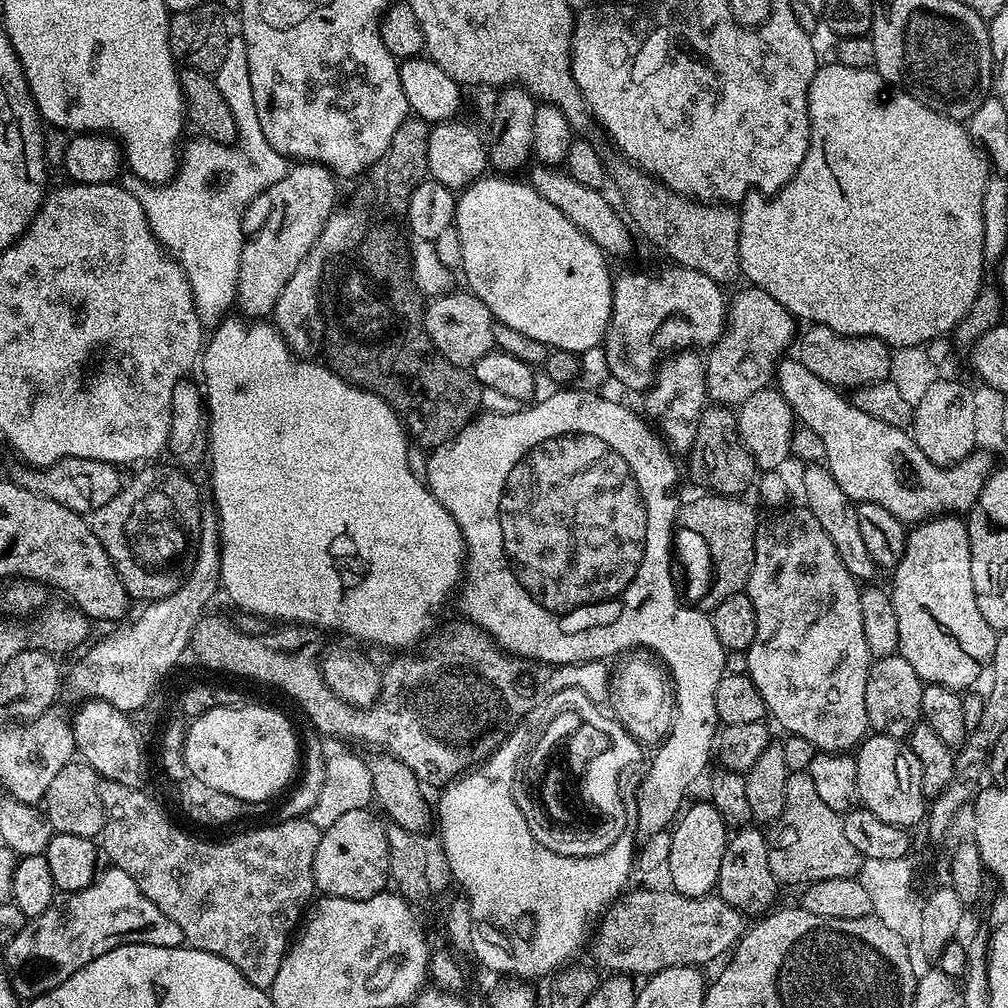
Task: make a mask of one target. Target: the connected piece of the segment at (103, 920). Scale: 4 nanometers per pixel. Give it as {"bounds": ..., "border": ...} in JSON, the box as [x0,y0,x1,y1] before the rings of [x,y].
{"bounds":[3,866,185,1002],"border":[[[115,866],[101,871],[91,884],[87,884],[80,892],[60,892],[51,906],[41,916],[33,916],[28,925],[3,949],[3,963],[8,965],[12,977],[12,988],[21,1001],[27,1002],[62,986],[66,978],[70,978],[78,970],[82,970],[94,958],[127,944],[145,944],[159,948],[178,948],[185,943],[182,930],[178,930],[178,922],[170,922],[142,890],[138,890],[138,882],[126,874],[126,870]]]}

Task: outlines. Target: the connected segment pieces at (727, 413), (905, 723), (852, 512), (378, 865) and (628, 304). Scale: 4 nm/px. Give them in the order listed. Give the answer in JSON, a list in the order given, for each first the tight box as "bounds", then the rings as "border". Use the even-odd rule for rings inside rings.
[{"bounds":[686,405,758,495],"border":[[[707,405],[700,415],[696,441],[686,458],[691,478],[700,486],[709,485],[712,487],[709,489],[717,495],[741,495],[758,474],[753,456],[740,440],[736,417],[737,415],[725,405]]]},{"bounds":[866,654,924,736],"border":[[[897,654],[873,659],[866,678],[866,714],[869,729],[882,736],[911,736],[912,729],[922,720],[920,711],[924,685],[914,666],[910,666],[904,656]]]},{"bounds":[804,466,878,582],"border":[[[808,466],[804,472],[804,500],[808,511],[818,518],[822,530],[834,542],[834,550],[838,550],[838,558],[842,558],[842,566],[846,566],[848,573],[858,582],[868,582],[872,575],[878,572],[874,558],[870,558],[870,550],[866,550],[866,541],[862,538],[862,530],[858,526],[856,504],[838,486],[831,472],[824,466]]]},{"bounds":[314,808,390,900],"border":[[[359,808],[358,810],[350,810],[350,814],[342,814],[342,818],[338,818],[338,822],[334,822],[334,826],[321,831],[318,850],[314,854],[314,882],[324,896],[337,896],[347,900],[365,900],[385,891],[390,880],[385,827],[385,821],[380,821],[372,813],[372,810]]]},{"bounds":[602,267,726,392],"border":[[[667,267],[653,276],[644,272],[624,272],[615,277],[612,286],[612,317],[602,341],[604,360],[613,378],[636,392],[645,391],[644,348],[655,346],[656,335],[671,320],[681,320],[682,339],[705,346],[720,339],[726,323],[726,296],[724,300],[721,285],[706,278],[706,274],[698,274],[698,270]]]}]

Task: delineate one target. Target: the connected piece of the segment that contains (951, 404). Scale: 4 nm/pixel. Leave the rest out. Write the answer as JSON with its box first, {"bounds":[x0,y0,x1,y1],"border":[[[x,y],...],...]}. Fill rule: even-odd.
{"bounds":[912,378,978,467],"border":[[[954,378],[937,379],[913,411],[912,436],[932,462],[944,467],[962,461],[975,449],[978,408],[971,390]]]}

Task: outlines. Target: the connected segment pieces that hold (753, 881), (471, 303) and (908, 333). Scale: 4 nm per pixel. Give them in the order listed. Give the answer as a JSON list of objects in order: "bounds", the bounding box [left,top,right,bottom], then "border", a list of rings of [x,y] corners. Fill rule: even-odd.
[{"bounds":[715,826,778,918],"border":[[[756,826],[737,828],[729,835],[728,844],[722,854],[722,866],[718,866],[715,891],[721,900],[744,913],[748,918],[760,918],[773,907],[778,881],[770,870],[768,857],[769,841]]]},{"bounds":[422,290,494,366],"border":[[[453,290],[445,296],[435,297],[432,304],[422,312],[422,325],[424,324],[426,336],[432,340],[432,345],[444,355],[444,359],[452,364],[461,366],[474,366],[487,352],[494,348],[494,330],[492,325],[494,317],[492,311],[473,296],[471,291]]]},{"bounds":[738,64,988,349],"border":[[[841,64],[817,67],[808,91],[808,117],[812,123],[808,153],[789,184],[771,195],[757,191],[749,192],[747,202],[739,205],[741,221],[738,254],[743,279],[748,279],[745,281],[751,287],[766,290],[770,298],[782,302],[784,309],[791,312],[793,317],[801,321],[808,320],[804,322],[811,322],[813,325],[821,324],[843,336],[873,336],[883,340],[893,349],[918,346],[932,339],[947,337],[964,319],[970,306],[974,306],[985,283],[982,194],[986,190],[988,167],[984,165],[984,159],[980,157],[976,145],[968,137],[967,127],[963,123],[939,116],[934,110],[915,100],[910,93],[891,87],[872,68],[851,68]],[[749,202],[769,208],[764,220],[756,221],[760,212],[756,208],[751,208]]]}]

